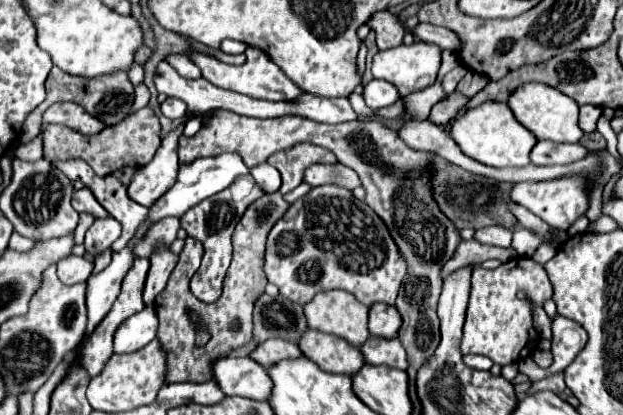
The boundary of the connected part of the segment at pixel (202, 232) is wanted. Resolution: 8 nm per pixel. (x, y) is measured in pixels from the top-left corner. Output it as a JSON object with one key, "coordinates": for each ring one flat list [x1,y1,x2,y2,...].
{"coordinates":[[243,175,243,177,237,177,231,183,231,187,227,187,221,193,201,201,199,205,191,207,181,217,181,227,187,231,187,235,199,239,203,243,203,247,205,247,205,255,203,255,201,267,191,277,191,293,199,301,215,301,215,299,219,299,223,277,225,277,225,271,227,271,227,267,231,263,231,233,233,233,237,221,243,217,245,209,253,201,257,201,261,195,263,195,263,191,257,187,253,177,251,175]]}

